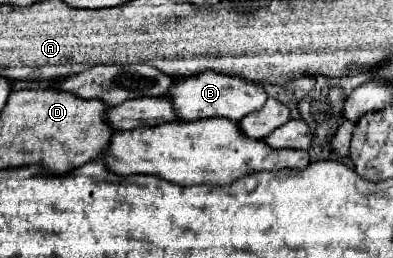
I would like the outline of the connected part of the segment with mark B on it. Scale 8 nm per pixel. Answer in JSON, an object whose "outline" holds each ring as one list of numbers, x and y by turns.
{"outline":[[203,71,193,77,177,79,167,95,171,97,175,105,175,113,179,115,181,121,195,121,205,117,227,117,231,121,241,121,245,115,259,111,267,101,267,93,261,85,253,85,239,77,231,77,215,71]]}

